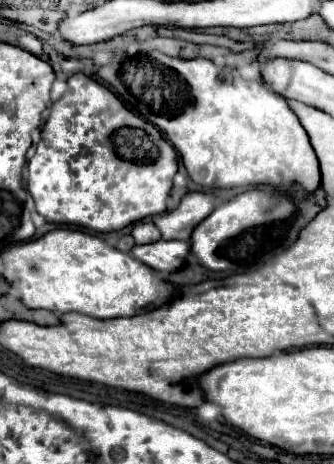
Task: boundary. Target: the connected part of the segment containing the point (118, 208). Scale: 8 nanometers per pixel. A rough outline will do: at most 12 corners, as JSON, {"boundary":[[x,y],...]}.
{"boundary":[[83,73],[27,167],[49,223],[167,209],[177,151]]}

